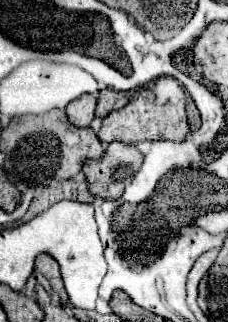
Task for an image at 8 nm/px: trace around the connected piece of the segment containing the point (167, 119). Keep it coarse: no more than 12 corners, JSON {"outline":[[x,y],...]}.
{"outline":[[137,88],[103,118],[103,142],[135,144],[189,136],[185,102],[159,104]]}

